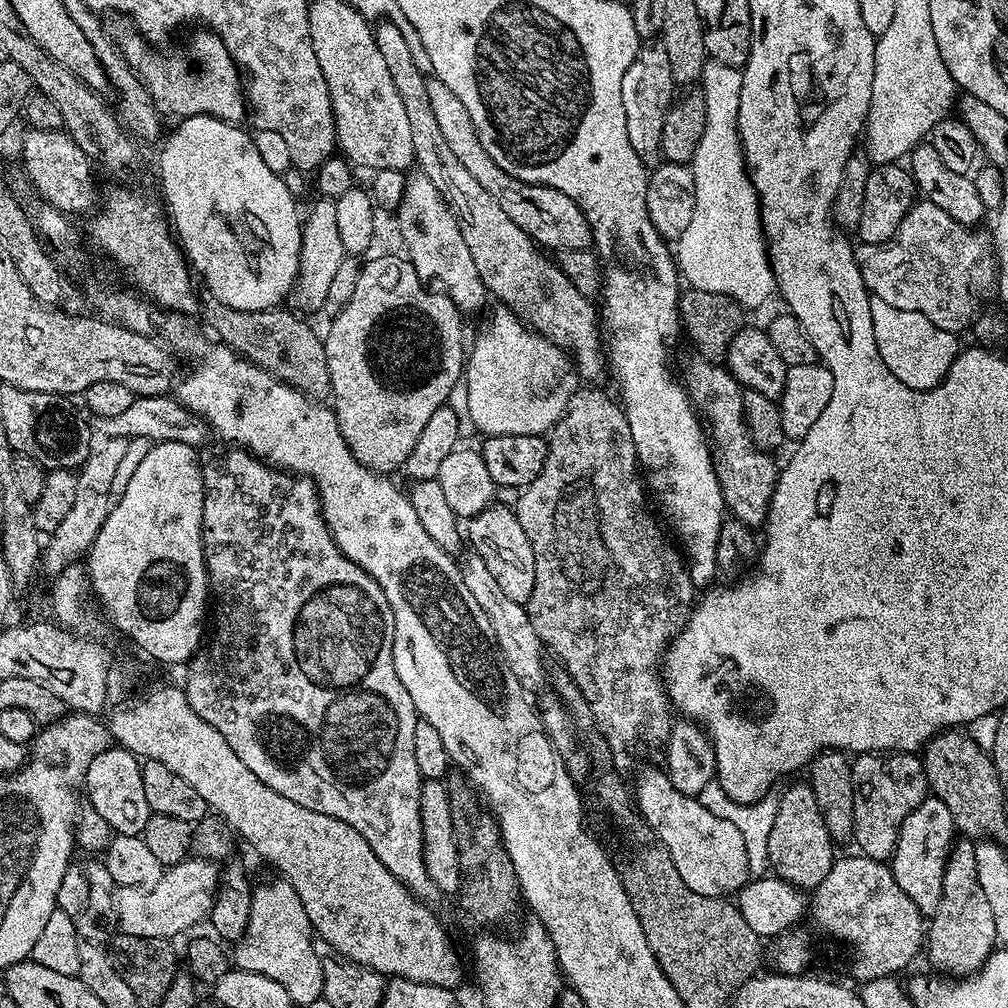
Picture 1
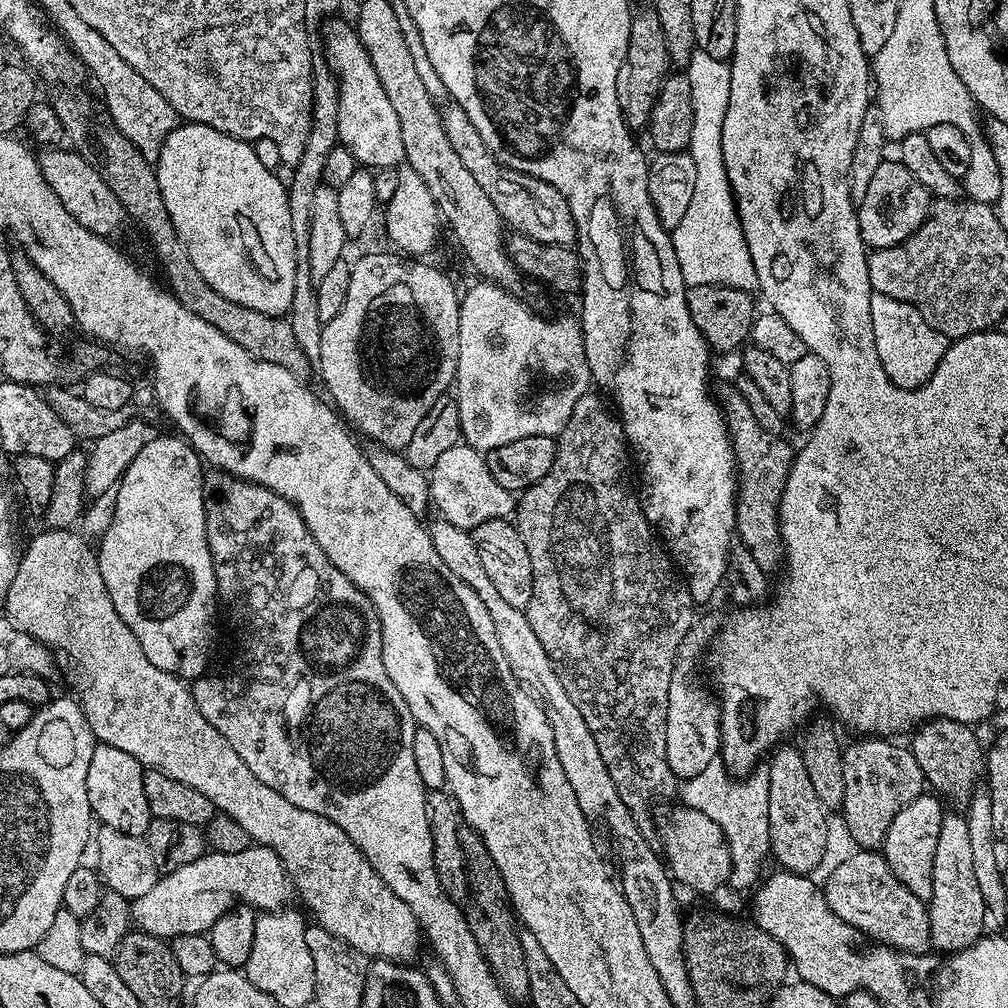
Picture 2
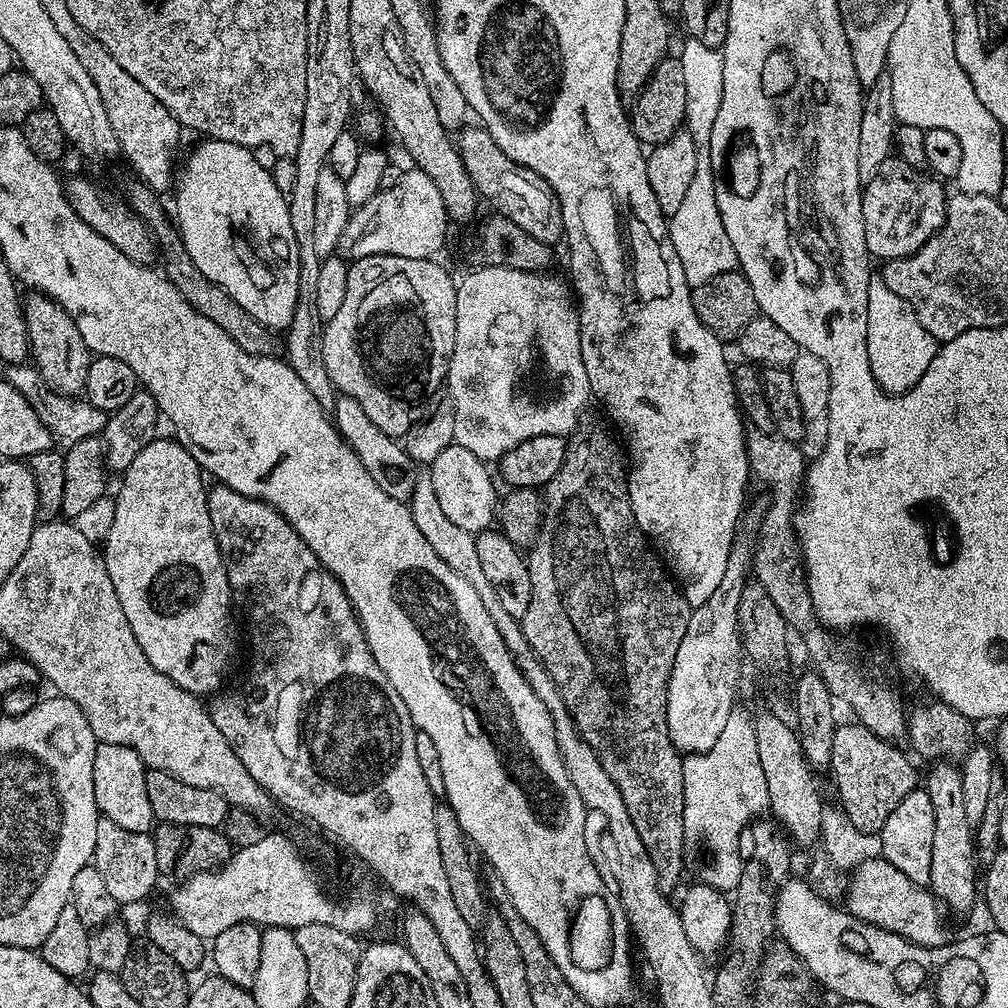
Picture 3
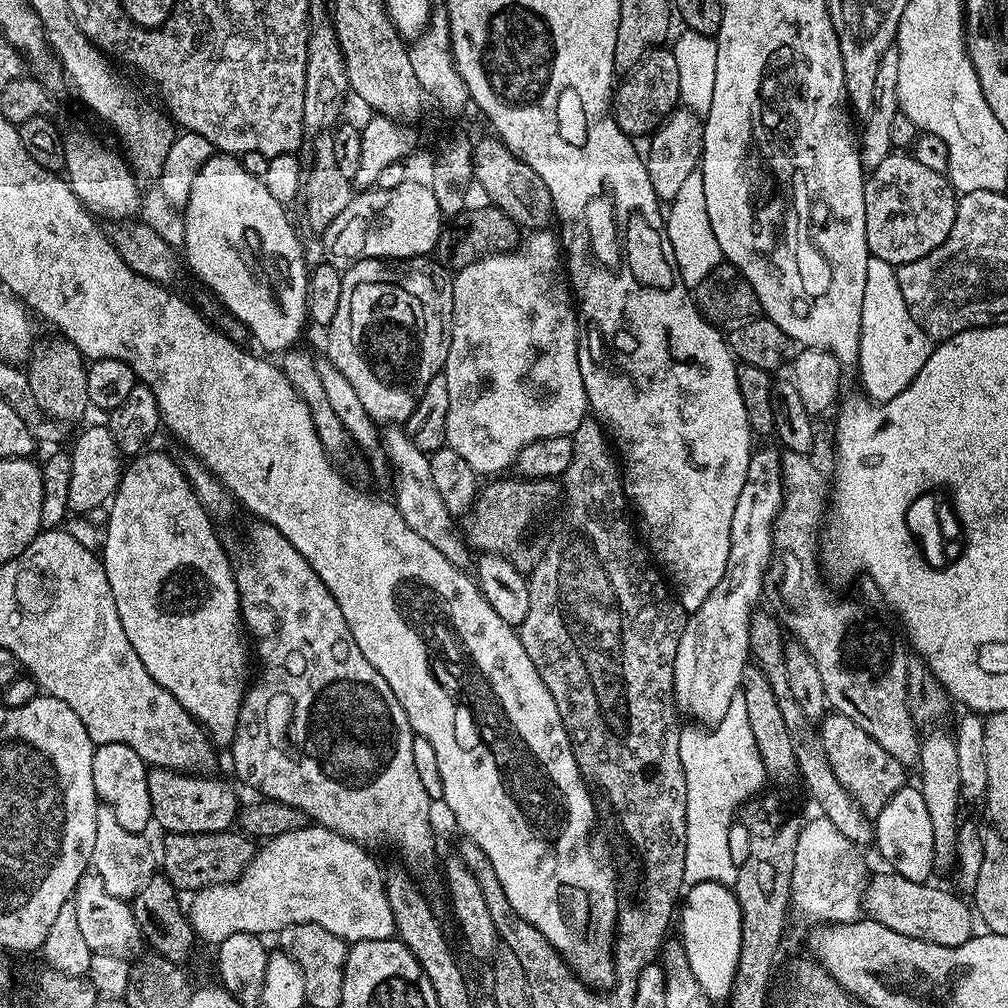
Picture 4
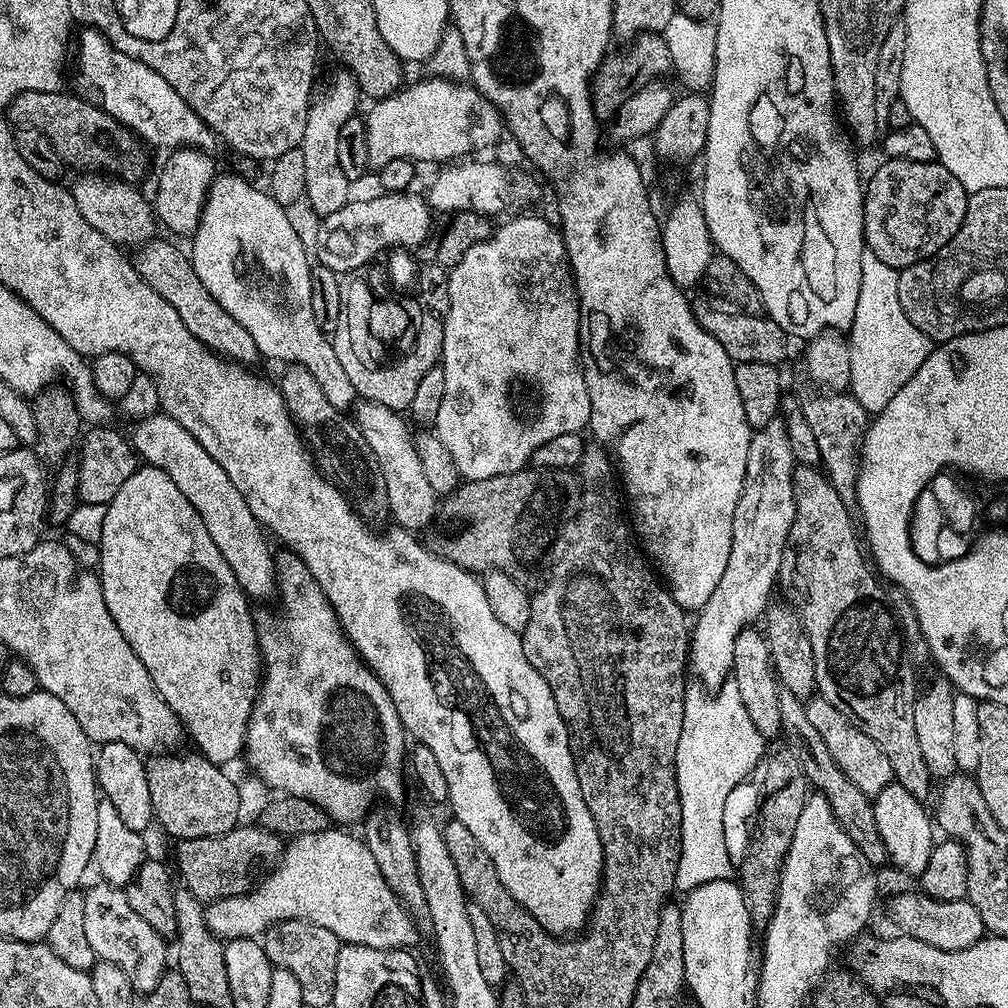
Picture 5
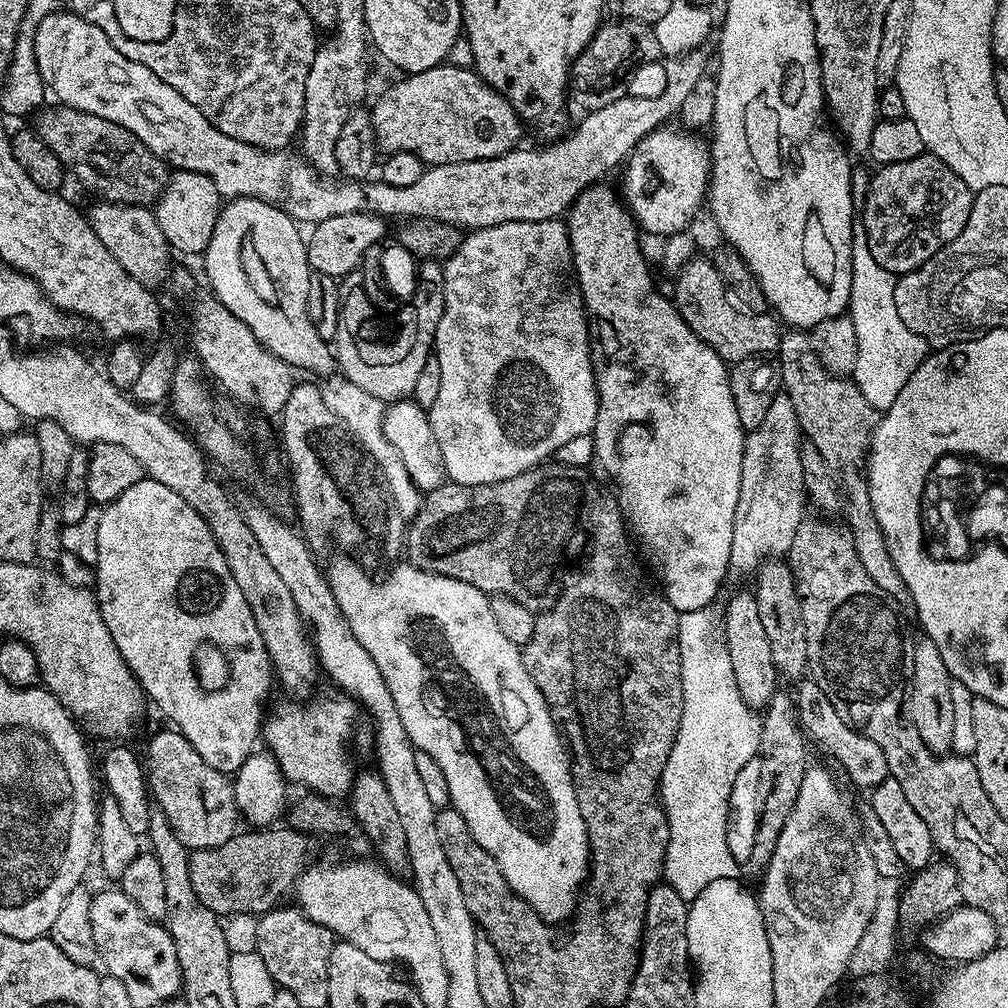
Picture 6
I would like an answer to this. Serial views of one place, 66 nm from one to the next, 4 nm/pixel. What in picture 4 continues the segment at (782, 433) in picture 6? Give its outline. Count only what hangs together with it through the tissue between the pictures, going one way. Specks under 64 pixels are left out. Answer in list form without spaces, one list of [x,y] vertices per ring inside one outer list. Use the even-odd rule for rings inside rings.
[[[779,447],[760,448],[753,451],[742,494],[738,494],[738,506],[734,510],[734,522],[730,522],[730,558],[726,558],[726,574],[722,582],[710,590],[710,598],[698,606],[698,610],[685,619],[682,642],[678,642],[678,654],[674,658],[674,694],[677,709],[685,717],[693,716],[700,726],[714,726],[730,710],[730,702],[740,692],[742,674],[750,667],[750,626],[754,609],[764,596],[764,576],[772,562],[772,527],[780,508],[784,505],[784,473],[782,452]]]

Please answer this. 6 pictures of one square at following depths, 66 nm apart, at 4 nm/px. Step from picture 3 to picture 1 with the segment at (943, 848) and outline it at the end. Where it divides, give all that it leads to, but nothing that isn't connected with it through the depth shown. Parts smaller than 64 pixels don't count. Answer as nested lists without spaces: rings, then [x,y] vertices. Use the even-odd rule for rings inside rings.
[[[971,839],[955,841],[948,856],[943,874],[942,898],[938,909],[931,913],[926,931],[924,952],[939,973],[952,976],[970,976],[981,969],[987,958],[995,951],[997,930],[986,894],[978,881],[974,861],[975,843]]]

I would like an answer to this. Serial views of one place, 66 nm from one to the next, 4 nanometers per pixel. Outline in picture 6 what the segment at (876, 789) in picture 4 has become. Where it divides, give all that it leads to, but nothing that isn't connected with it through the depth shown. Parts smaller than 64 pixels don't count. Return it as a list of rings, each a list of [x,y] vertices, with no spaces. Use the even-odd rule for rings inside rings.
[[[801,679],[798,687],[800,689],[794,692],[796,719],[799,720],[800,727],[805,733],[811,739],[813,736],[814,739],[820,740],[821,746],[840,763],[841,770],[858,787],[871,790],[881,784],[889,776],[886,754],[882,754],[882,746],[878,746],[878,742],[870,742],[870,738],[866,738],[858,730],[851,728],[842,718],[842,714],[838,714],[838,710],[830,706],[830,698],[826,698],[826,694],[818,690],[818,686],[812,679]]]

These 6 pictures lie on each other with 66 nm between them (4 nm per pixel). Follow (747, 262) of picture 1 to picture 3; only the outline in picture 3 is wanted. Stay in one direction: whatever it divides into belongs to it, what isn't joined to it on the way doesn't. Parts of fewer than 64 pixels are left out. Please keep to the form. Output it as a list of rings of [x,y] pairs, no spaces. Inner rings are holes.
[[[691,38],[685,39],[684,49],[678,52],[678,59],[682,62],[682,71],[686,77],[686,121],[687,131],[692,133],[694,142],[698,148],[698,166],[694,170],[694,179],[686,193],[686,199],[682,206],[670,218],[668,233],[674,242],[674,250],[678,250],[678,258],[682,262],[682,274],[686,274],[686,282],[689,286],[695,286],[714,278],[718,274],[726,274],[737,267],[736,254],[728,243],[728,235],[724,232],[722,218],[716,201],[716,174],[712,171],[712,154],[708,149],[710,142],[710,130],[714,126],[714,117],[718,115],[718,106],[722,106],[722,66],[724,54],[719,48],[705,46]]]

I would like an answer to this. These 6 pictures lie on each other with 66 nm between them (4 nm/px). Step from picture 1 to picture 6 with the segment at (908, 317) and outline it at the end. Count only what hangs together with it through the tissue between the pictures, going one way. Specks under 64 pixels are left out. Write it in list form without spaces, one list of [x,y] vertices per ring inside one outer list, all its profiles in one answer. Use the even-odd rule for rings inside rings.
[[[862,230],[853,231],[852,234],[852,286],[850,288],[850,302],[847,315],[854,322],[854,338],[858,338],[858,362],[854,366],[852,376],[856,381],[858,390],[870,402],[870,406],[876,408],[877,413],[887,412],[890,406],[894,406],[894,398],[902,394],[902,386],[912,380],[912,376],[918,370],[918,366],[930,354],[928,343],[925,342],[898,314],[898,305],[894,303],[894,286],[897,277],[886,266],[878,266],[874,254],[870,254],[870,246],[866,234]]]

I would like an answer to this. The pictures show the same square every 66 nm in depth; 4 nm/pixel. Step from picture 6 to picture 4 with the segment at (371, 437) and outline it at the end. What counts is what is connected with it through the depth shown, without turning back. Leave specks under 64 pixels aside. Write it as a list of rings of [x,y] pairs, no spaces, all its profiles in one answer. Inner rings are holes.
[[[388,426],[383,429],[382,443],[384,453],[388,455],[391,475],[396,476],[396,496],[394,503],[396,509],[406,518],[406,526],[414,530],[421,538],[426,538],[442,558],[446,558],[456,568],[471,569],[474,564],[474,556],[470,551],[461,529],[451,512],[442,502],[442,494],[434,486],[434,478],[430,471],[429,453],[423,452],[412,441],[407,431],[400,426]],[[456,522],[456,524],[455,524]],[[472,555],[472,556],[471,556]]]

